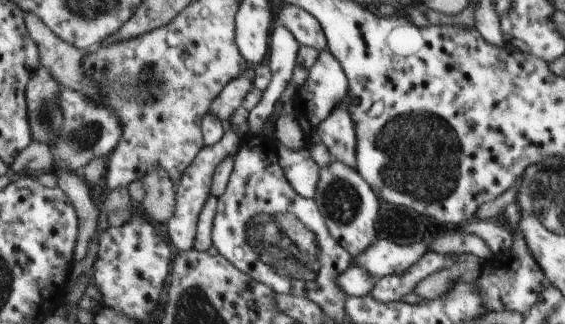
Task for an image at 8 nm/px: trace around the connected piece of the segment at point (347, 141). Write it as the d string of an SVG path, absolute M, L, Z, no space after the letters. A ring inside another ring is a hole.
M340 100L335 110L324 118L315 129L319 142L328 150L333 159L339 159L347 166L354 167L355 130L354 120L347 111L347 103Z

